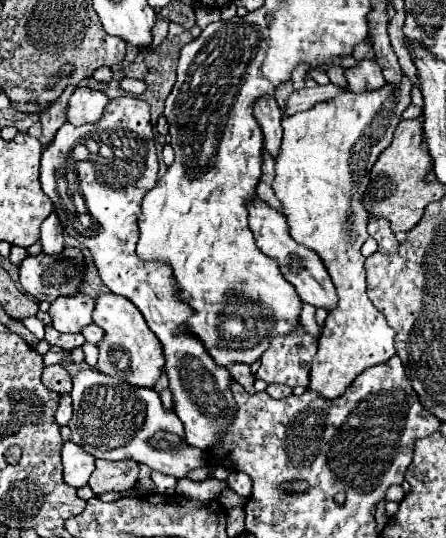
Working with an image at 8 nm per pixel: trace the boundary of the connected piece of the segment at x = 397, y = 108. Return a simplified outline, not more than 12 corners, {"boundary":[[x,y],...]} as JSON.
{"boundary":[[412,80],[282,120],[272,188],[338,294],[310,390],[390,360],[366,294],[374,162]]}

